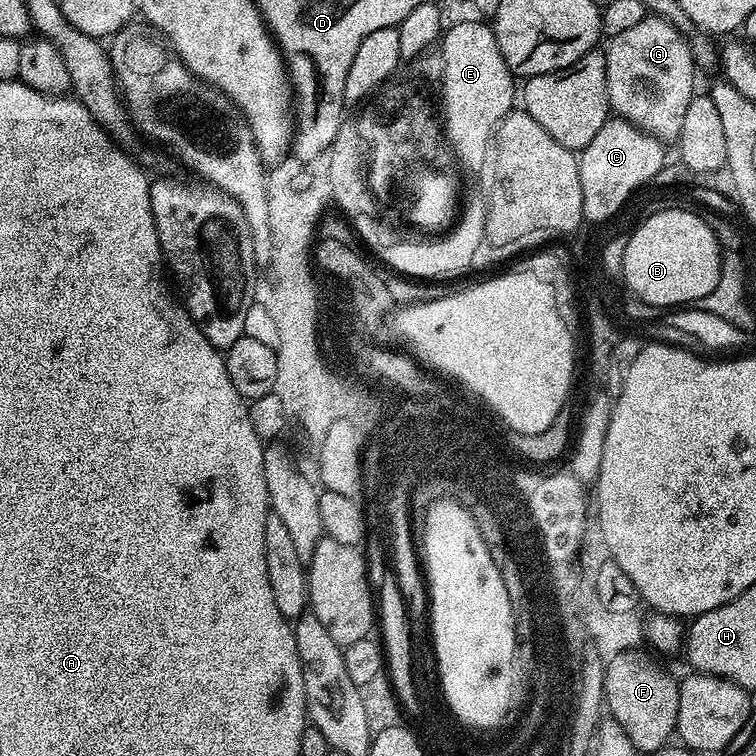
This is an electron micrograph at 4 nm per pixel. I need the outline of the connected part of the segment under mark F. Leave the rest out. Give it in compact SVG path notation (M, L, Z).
M627 648L613 653L604 666L604 704L611 716L630 738L635 749L651 754L665 747L675 733L678 714L679 683L646 653Z

